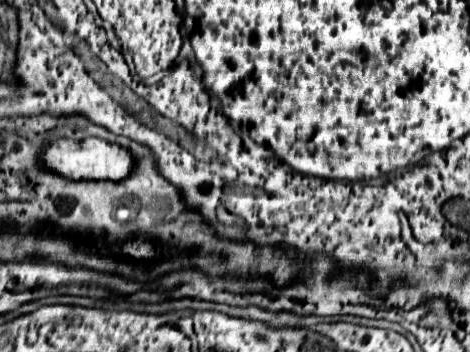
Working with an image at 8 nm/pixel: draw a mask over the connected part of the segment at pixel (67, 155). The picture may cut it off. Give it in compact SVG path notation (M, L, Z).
M67 138L51 142L43 152L43 164L51 168L53 172L73 178L73 180L123 180L131 172L131 154L115 144L103 142L103 140L85 140L85 142L73 142Z

